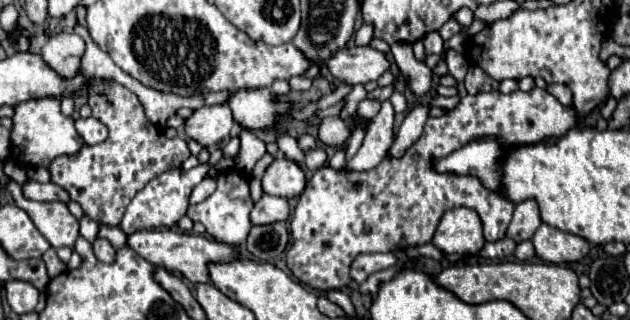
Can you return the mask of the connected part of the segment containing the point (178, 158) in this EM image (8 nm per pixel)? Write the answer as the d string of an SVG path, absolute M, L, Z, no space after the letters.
M104 80L104 88L110 88L104 96L90 92L88 104L92 108L92 116L100 118L100 122L110 130L106 142L84 146L72 156L58 156L50 164L50 172L52 182L60 184L70 198L82 206L86 216L106 226L118 226L136 192L140 192L154 176L180 168L191 153L186 140L178 136L166 138L162 130L150 124L136 94L112 80Z

